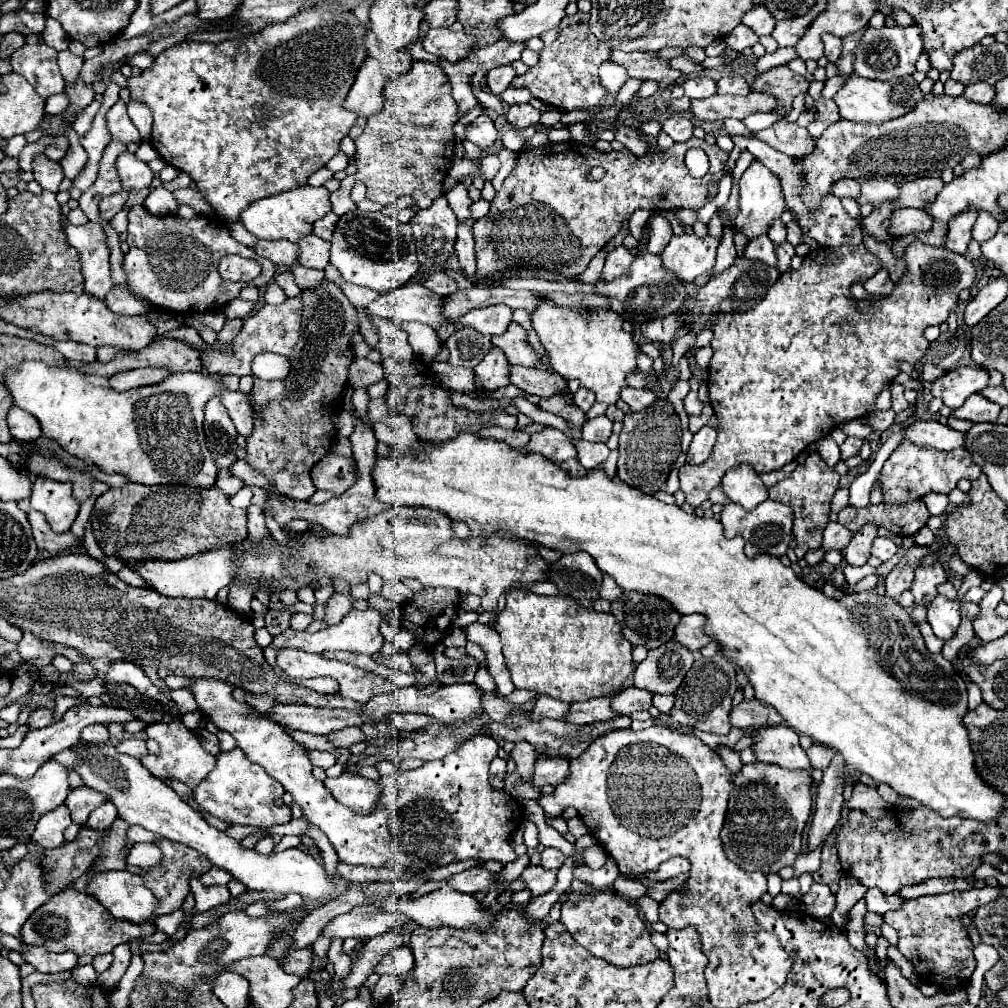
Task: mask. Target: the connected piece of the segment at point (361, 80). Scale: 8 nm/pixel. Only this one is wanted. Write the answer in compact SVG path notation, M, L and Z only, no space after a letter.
M368 58L362 64L352 90L344 100L344 108L364 118L378 114L384 104L384 86L386 86L386 76L382 74L380 62Z

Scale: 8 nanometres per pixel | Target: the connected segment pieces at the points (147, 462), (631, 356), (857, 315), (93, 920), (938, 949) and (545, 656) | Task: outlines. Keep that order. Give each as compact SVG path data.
M24 362L18 370L10 370L6 376L18 408L34 414L40 422L42 434L60 444L68 454L96 466L106 474L122 474L130 482L154 486L154 484L184 484L196 488L214 486L218 468L204 442L204 404L216 396L216 382L204 374L184 372L170 374L154 386L132 388L128 392L116 392L110 388L108 378L86 376L76 370L48 368L44 362Z
M538 298L530 320L554 372L566 380L580 380L584 388L596 394L598 402L618 402L618 394L626 386L626 374L636 368L638 356L638 346L632 334L622 330L624 318L620 314L610 308L584 310L580 306L558 306L550 298Z
M920 240L910 242L902 258L906 260L904 276L886 298L872 300L866 312L856 308L850 286L872 278L882 264L860 244L808 252L802 266L780 274L766 298L752 310L718 314L714 318L714 338L710 342L714 354L708 364L708 392L714 416L718 418L718 440L706 462L698 466L684 464L678 470L680 490L688 504L698 508L708 500L708 492L720 486L726 470L742 462L748 462L758 474L764 474L796 460L812 442L826 438L840 424L872 412L876 396L900 374L900 362L916 364L924 356L928 348L924 330L928 326L940 326L958 310L958 294L974 284L978 272L966 256L952 254L944 246L928 246Z
M64 890L54 894L44 906L40 906L22 926L22 940L30 946L44 946L50 952L66 952L72 950L76 956L98 956L112 952L114 946L122 942L130 942L132 938L144 938L156 932L154 922L124 922L118 918L112 918L104 906L92 898L90 894L78 892L78 890Z
M982 888L968 892L946 892L934 896L920 896L914 900L906 900L900 910L884 914L884 922L890 924L898 932L898 950L906 956L906 960L914 966L916 974L924 982L936 984L940 990L950 990L958 986L966 986L968 978L976 968L976 958L972 954L972 942L960 922L960 916L966 912L974 912L976 908L996 900L1000 894L998 888Z
M524 588L506 592L506 608L500 612L494 630L502 638L502 654L516 688L548 694L564 702L580 702L616 692L622 682L634 674L630 644L622 636L622 626L612 614L586 610L572 598L540 596Z

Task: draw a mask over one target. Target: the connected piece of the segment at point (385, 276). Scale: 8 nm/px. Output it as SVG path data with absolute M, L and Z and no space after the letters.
M352 210L340 216L330 244L330 262L340 270L342 278L350 284L364 286L380 294L406 284L420 268L416 260L416 240L412 236L412 226L400 224L396 218L384 216L380 212Z

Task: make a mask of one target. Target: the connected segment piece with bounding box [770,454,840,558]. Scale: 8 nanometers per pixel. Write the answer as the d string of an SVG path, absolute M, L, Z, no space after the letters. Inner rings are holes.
M810 454L802 464L798 464L798 468L788 478L784 478L782 482L770 488L772 500L790 504L794 510L792 534L796 538L796 554L800 558L806 554L806 550L822 546L822 532L824 532L824 526L828 524L830 500L838 490L838 482L840 482L840 476L836 474L836 470L828 468L826 462L820 458L820 454Z

